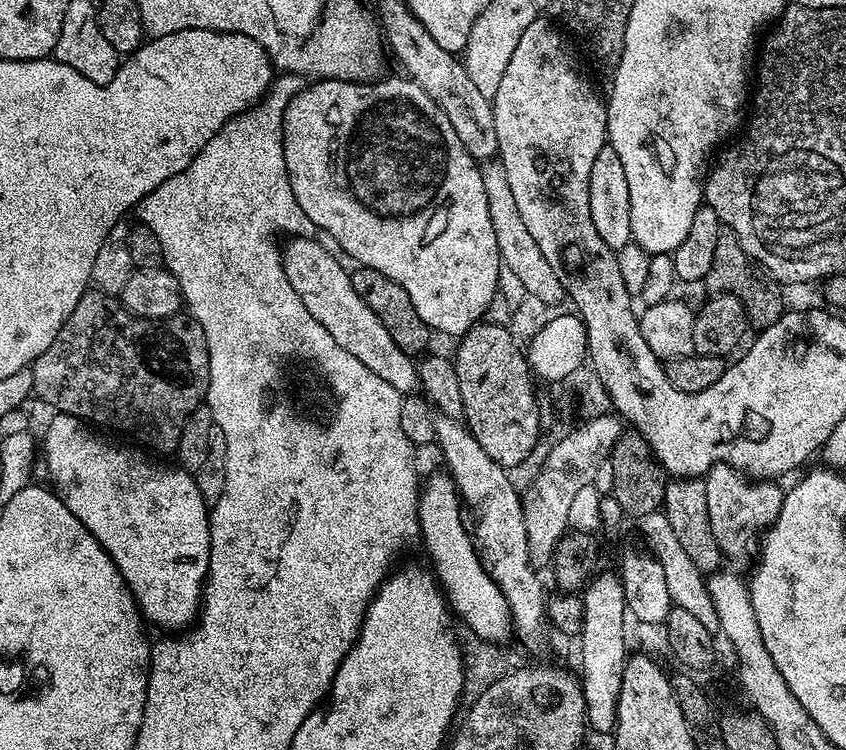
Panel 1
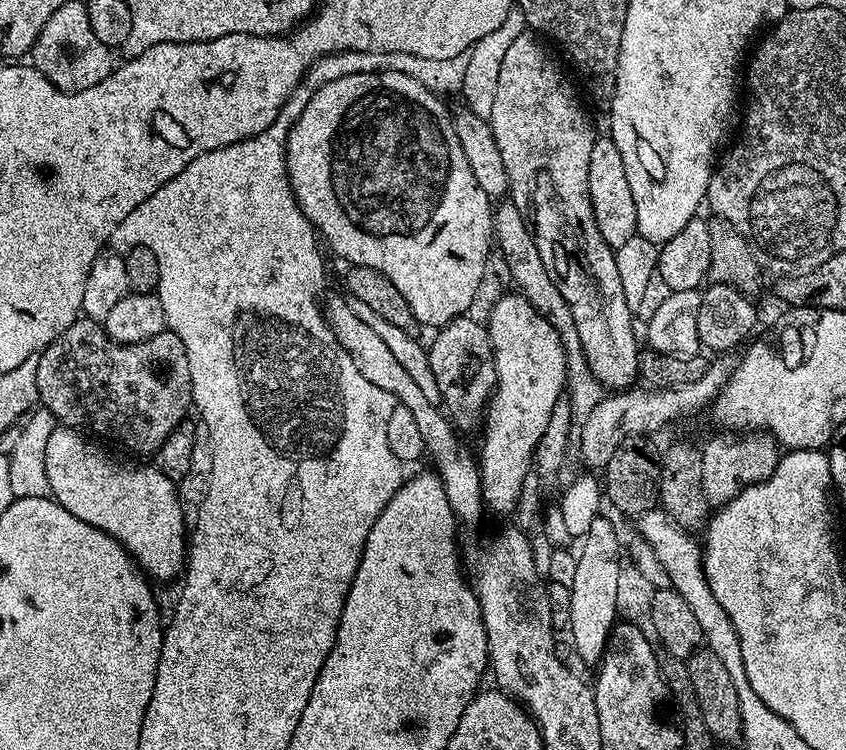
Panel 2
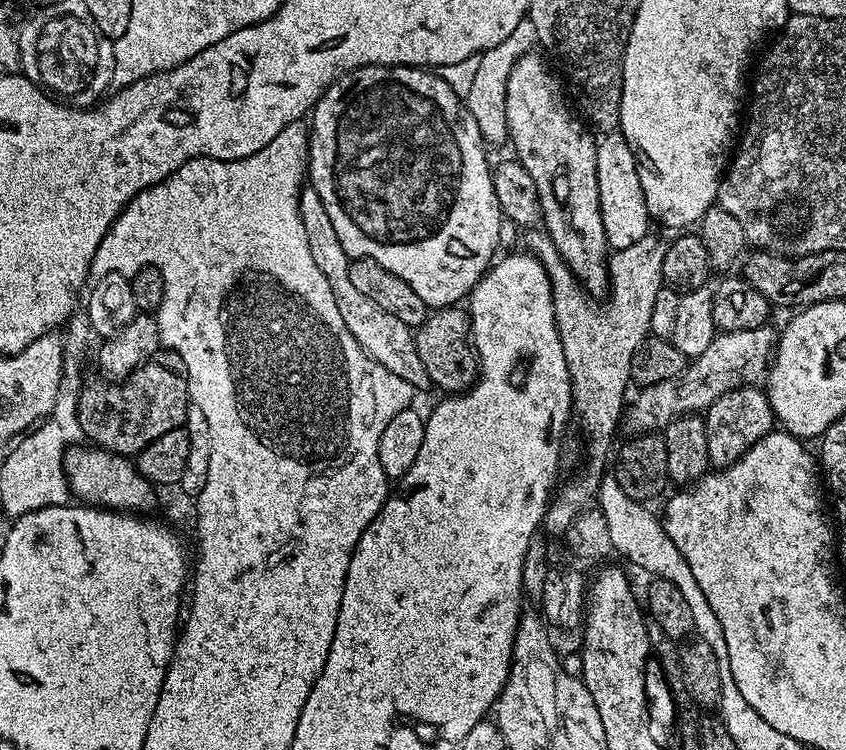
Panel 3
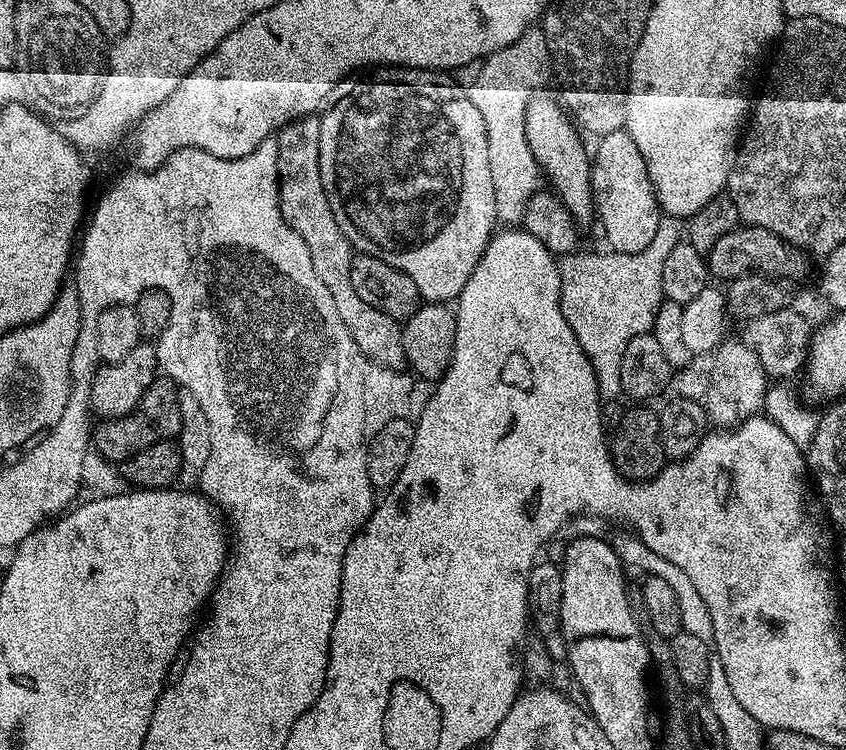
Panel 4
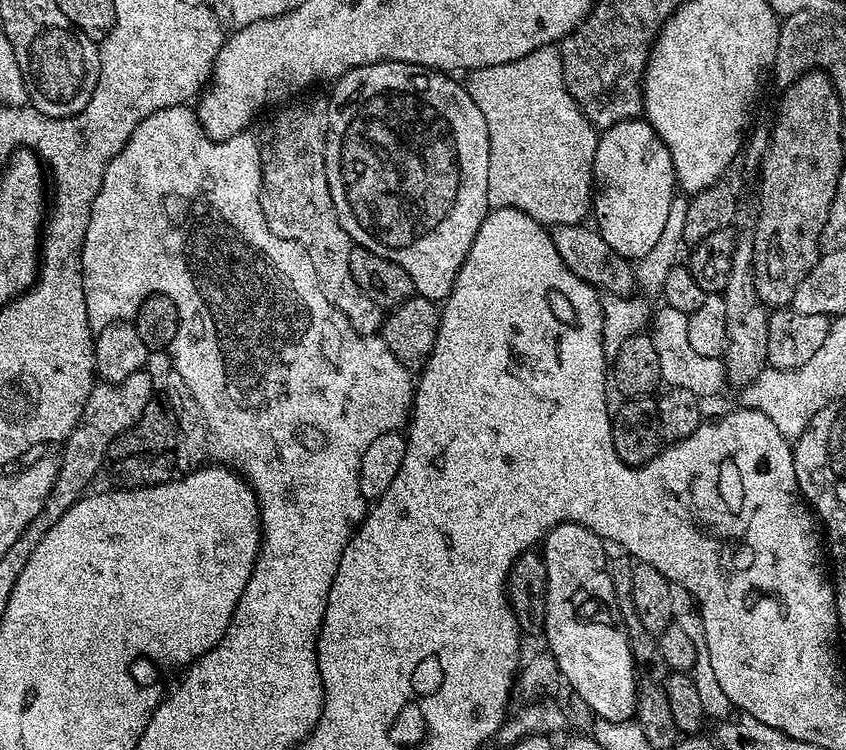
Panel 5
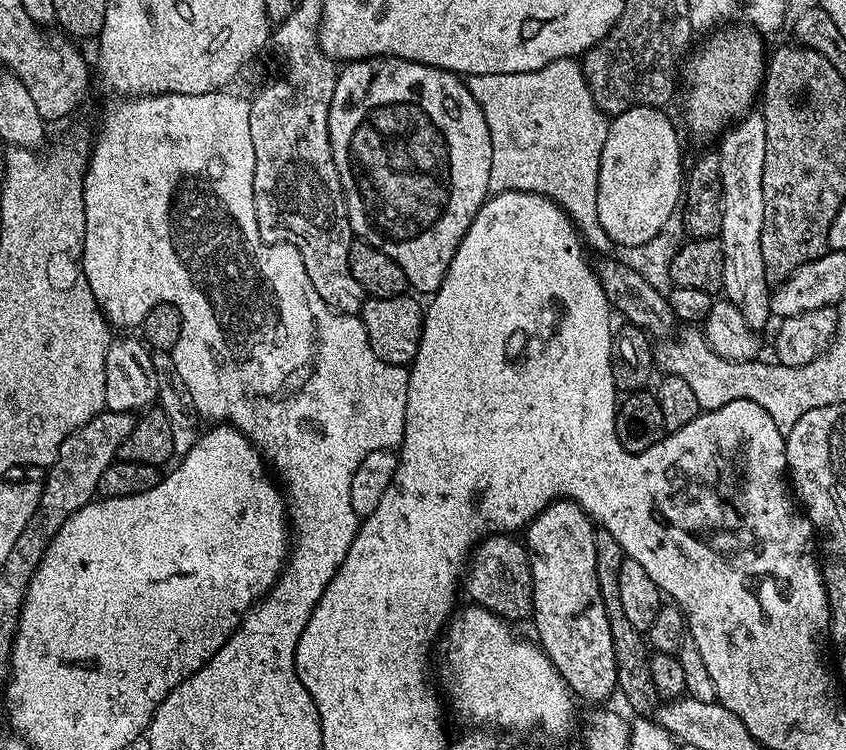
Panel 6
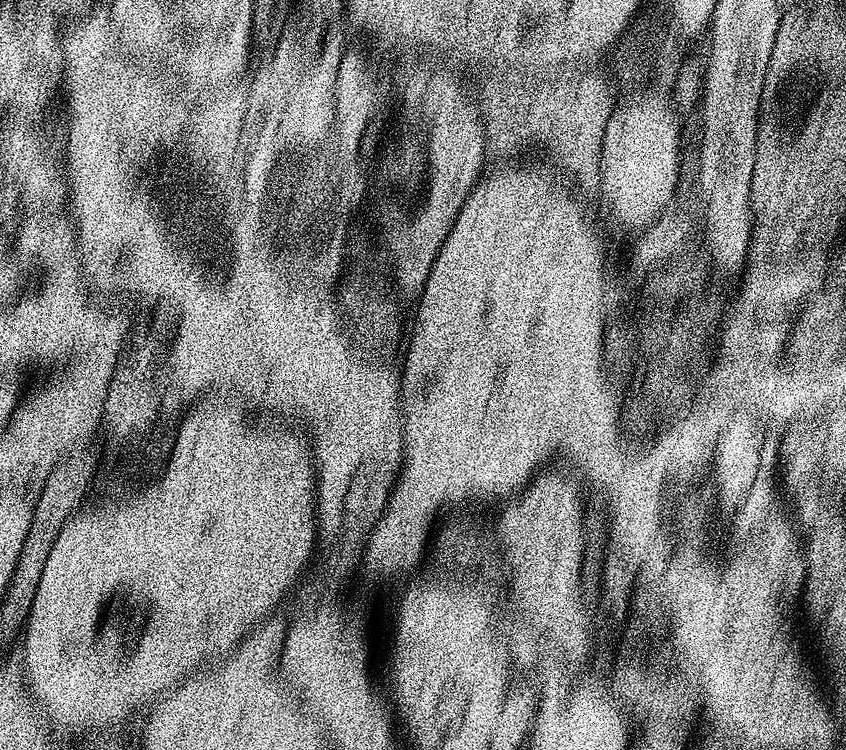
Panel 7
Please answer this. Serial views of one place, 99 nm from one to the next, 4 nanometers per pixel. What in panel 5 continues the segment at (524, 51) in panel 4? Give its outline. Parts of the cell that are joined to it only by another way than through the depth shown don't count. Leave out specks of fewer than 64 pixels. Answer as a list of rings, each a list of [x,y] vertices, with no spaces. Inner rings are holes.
[[[544,45],[526,58],[473,69],[467,75],[466,87],[481,111],[490,135],[487,170],[489,209],[518,209],[545,226],[583,223],[594,204],[593,162],[599,133],[569,93],[559,49],[555,45]]]

